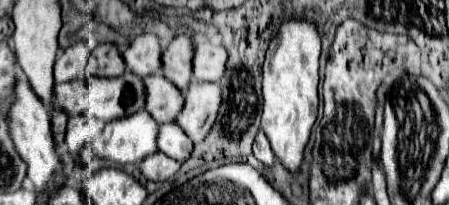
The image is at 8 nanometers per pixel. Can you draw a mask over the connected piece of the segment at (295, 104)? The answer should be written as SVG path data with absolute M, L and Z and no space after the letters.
M287 19L271 39L263 63L263 119L261 129L271 141L275 157L285 169L295 171L303 161L311 127L317 119L317 83L319 83L321 35L307 19Z

